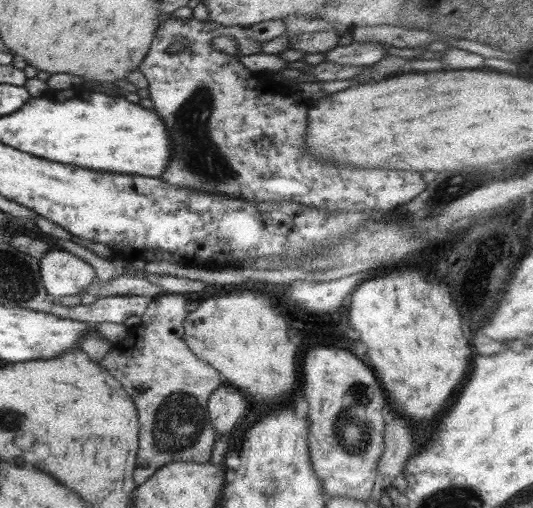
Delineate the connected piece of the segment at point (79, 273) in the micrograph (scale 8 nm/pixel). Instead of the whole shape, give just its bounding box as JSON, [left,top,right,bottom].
[39,250,97,298]

